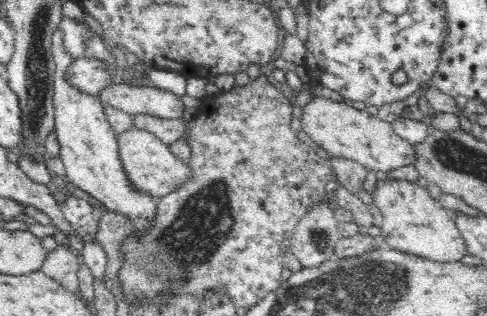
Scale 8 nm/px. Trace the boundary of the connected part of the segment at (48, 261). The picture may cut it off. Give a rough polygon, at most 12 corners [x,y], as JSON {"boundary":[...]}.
{"boundary":[[68,245],[47,253],[40,268],[78,294],[80,255]]}

